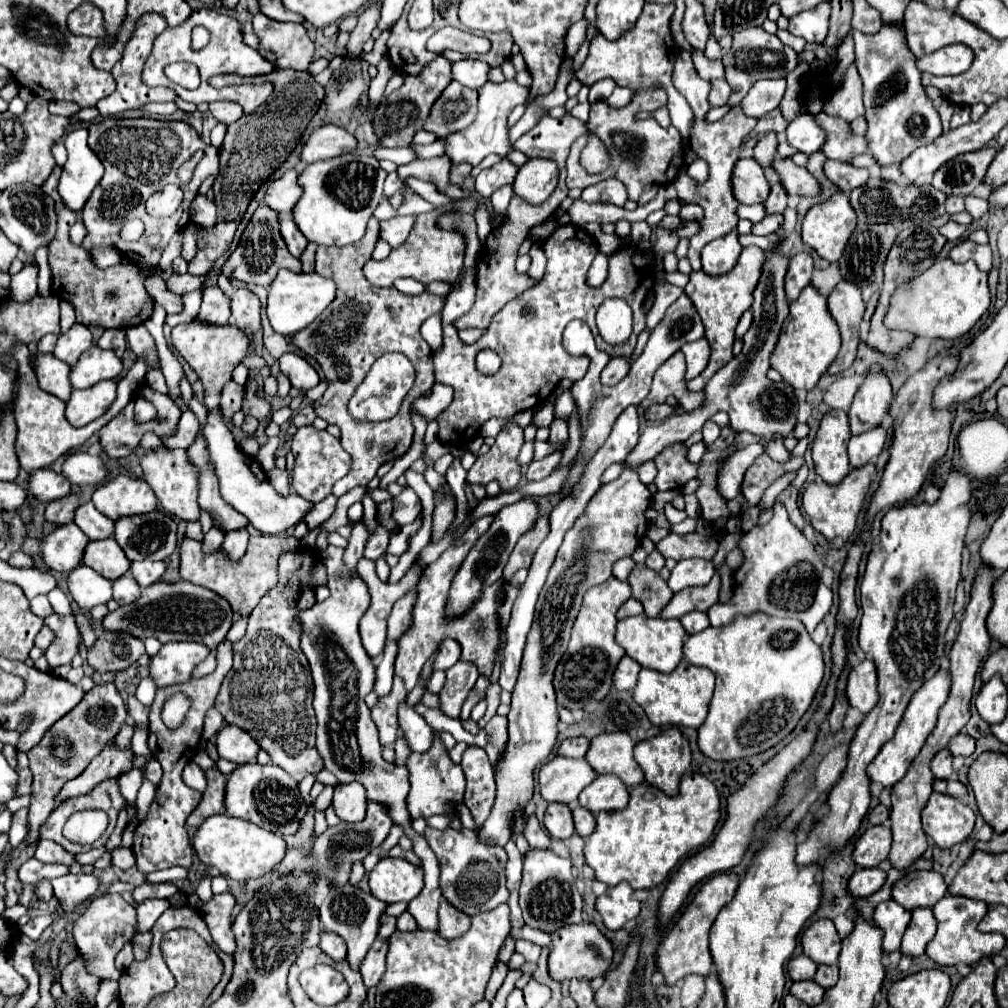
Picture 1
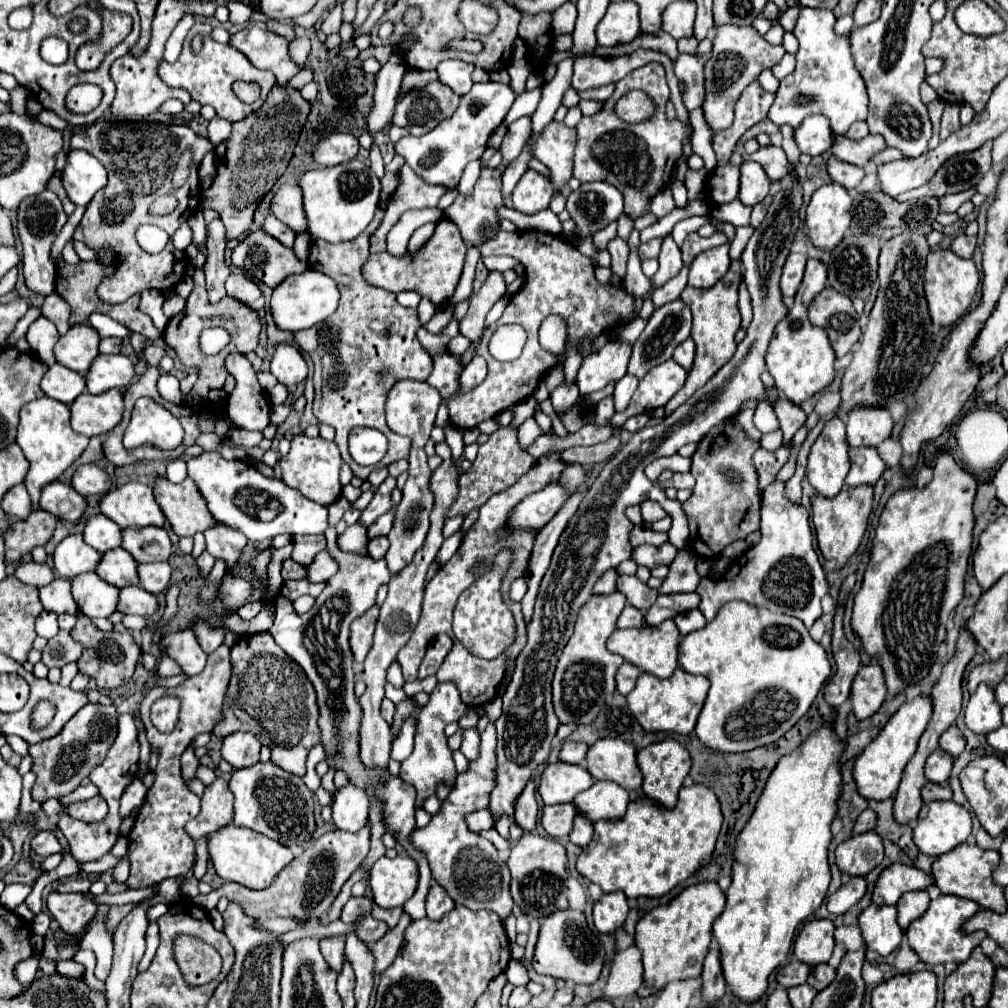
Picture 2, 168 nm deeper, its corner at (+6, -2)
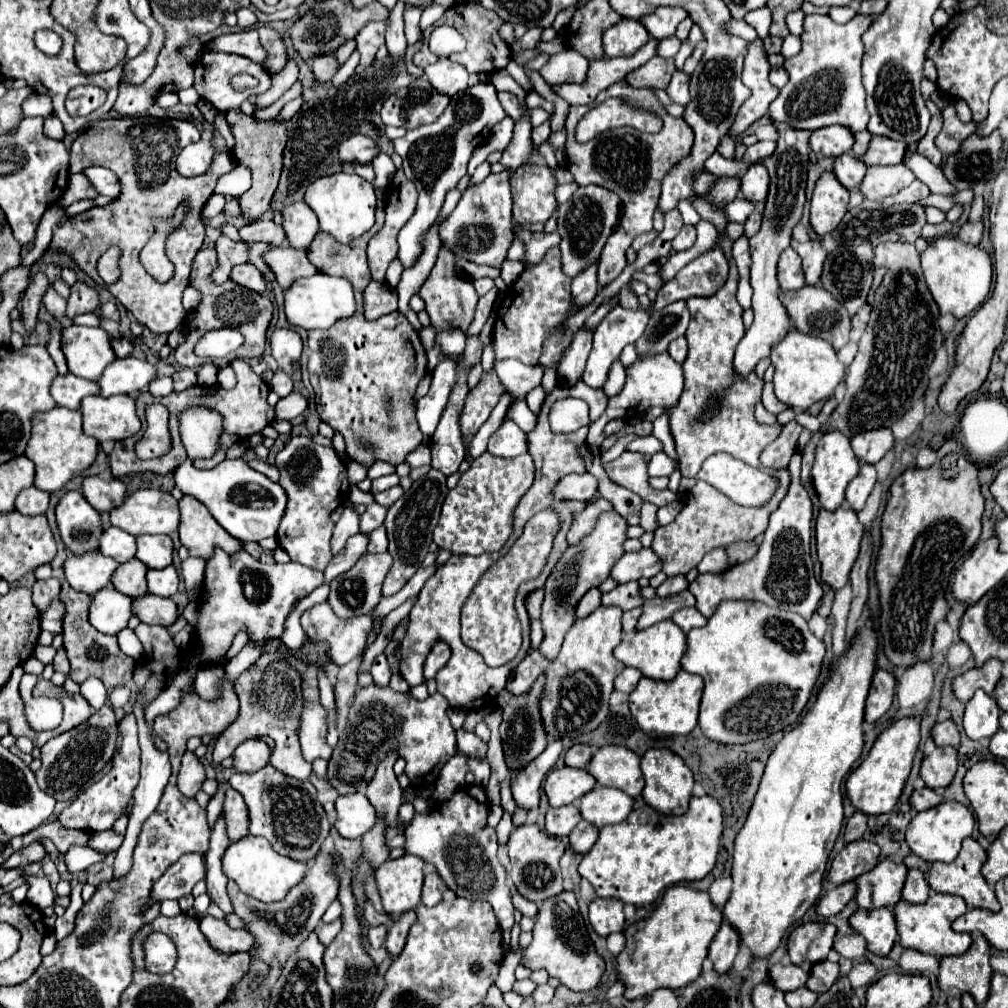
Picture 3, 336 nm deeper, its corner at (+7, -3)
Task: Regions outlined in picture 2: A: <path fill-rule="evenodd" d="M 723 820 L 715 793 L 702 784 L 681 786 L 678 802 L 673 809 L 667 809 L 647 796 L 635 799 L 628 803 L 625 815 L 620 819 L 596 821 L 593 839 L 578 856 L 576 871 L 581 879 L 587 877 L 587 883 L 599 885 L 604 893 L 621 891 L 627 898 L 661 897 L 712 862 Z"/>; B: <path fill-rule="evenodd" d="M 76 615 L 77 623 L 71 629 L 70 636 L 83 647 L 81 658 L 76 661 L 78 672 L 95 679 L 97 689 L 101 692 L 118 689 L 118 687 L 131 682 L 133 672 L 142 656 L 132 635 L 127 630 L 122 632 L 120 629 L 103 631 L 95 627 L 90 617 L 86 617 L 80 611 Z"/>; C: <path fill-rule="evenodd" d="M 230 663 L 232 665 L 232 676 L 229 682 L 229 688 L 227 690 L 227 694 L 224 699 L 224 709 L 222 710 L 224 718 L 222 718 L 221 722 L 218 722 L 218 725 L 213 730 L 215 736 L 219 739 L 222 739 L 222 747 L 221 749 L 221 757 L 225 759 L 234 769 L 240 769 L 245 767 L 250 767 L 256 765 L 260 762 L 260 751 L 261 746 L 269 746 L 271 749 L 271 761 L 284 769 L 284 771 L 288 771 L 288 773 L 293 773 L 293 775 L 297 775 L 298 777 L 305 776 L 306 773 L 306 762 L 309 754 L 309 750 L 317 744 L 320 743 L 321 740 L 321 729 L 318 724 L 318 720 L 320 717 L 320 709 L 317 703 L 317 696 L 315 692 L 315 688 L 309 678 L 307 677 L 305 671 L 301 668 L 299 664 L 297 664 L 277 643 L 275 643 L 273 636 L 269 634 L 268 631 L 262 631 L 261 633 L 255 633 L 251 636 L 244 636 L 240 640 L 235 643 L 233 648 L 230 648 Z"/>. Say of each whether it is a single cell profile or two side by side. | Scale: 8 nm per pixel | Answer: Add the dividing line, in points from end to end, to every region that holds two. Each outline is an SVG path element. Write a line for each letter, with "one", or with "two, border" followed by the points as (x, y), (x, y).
A: one
B: one
C: two, border (222, 739), (235, 731), (248, 731), (262, 744)

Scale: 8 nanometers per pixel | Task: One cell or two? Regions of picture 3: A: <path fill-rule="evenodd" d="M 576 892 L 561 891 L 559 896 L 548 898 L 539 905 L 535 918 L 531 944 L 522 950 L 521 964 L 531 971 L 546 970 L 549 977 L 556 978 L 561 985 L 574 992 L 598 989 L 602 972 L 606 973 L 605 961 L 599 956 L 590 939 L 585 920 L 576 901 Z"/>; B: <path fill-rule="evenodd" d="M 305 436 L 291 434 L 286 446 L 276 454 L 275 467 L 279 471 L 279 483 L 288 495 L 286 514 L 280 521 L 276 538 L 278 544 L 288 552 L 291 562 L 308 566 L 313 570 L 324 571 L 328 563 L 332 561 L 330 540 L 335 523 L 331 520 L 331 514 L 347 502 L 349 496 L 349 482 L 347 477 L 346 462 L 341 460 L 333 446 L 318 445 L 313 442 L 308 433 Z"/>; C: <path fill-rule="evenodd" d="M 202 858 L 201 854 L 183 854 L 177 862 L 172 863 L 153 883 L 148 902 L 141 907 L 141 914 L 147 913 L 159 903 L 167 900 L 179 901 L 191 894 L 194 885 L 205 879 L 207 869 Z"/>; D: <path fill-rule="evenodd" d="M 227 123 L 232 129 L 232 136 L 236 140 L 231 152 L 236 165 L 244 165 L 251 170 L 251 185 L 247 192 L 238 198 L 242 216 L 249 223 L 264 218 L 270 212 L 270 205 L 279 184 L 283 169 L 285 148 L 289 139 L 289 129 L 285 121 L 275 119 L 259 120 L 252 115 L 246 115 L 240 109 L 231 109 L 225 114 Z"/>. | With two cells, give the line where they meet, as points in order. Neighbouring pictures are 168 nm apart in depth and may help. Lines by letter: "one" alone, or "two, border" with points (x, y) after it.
A: one
B: one
C: one
D: one

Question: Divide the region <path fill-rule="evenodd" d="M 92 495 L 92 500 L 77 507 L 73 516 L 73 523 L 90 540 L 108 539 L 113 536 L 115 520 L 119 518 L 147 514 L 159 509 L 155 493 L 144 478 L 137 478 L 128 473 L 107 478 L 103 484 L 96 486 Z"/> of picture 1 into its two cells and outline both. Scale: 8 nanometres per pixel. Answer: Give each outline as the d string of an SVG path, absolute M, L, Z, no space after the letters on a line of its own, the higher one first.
M124 473L107 478L92 493L96 509L111 520L147 514L159 509L158 500L144 478Z
M91 500L77 507L74 512L73 523L90 540L102 540L113 536L115 520L111 520L107 515L98 511Z

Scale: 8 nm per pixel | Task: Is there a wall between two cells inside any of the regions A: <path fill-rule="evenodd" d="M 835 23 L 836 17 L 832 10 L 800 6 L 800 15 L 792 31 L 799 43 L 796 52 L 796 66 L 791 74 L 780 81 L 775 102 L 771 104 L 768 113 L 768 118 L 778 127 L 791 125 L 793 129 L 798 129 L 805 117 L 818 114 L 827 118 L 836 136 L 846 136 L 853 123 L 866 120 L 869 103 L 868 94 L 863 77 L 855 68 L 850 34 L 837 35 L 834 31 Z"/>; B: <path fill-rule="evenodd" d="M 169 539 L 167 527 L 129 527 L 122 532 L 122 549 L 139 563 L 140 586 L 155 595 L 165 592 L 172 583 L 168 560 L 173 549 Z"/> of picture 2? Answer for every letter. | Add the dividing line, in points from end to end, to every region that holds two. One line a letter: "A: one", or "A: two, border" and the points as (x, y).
A: one
B: two, border (167, 562), (153, 561), (139, 564)

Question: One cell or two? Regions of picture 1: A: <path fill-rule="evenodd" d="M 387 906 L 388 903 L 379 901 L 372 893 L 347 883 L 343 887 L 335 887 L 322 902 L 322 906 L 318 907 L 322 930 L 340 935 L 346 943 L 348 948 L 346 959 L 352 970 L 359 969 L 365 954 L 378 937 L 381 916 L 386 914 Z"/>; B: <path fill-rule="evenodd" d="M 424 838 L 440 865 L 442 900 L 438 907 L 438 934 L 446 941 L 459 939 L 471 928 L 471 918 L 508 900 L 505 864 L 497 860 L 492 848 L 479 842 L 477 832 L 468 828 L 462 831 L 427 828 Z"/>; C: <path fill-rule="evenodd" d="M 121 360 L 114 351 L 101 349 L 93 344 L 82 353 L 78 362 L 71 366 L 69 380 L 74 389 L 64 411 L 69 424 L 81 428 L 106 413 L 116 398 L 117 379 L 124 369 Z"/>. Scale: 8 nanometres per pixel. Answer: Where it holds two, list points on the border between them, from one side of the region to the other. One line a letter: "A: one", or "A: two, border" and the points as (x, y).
A: one
B: two, border (442, 898), (457, 908), (472, 917)
C: two, border (116, 380), (103, 379), (87, 388), (74, 389)

